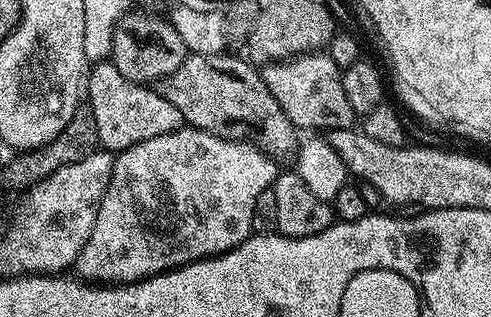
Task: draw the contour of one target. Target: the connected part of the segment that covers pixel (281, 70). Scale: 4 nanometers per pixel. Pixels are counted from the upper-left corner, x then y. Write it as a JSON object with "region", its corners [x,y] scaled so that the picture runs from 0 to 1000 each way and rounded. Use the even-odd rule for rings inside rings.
{"region":[[[648,158],[644,164],[621,164],[613,177],[595,177],[591,189],[568,189],[554,202],[542,202],[530,218],[536,259],[544,284],[560,303],[560,322],[576,341],[576,360],[597,388],[599,404],[719,404],[723,356],[715,322],[707,322],[707,297],[699,297],[699,259],[695,233],[699,218],[670,177],[668,161]]]}

